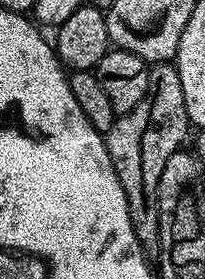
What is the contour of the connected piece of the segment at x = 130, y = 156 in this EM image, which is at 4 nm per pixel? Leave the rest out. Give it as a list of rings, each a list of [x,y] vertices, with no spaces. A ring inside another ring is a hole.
[[[159,63],[153,73],[159,78],[152,80],[147,93],[133,107],[133,111],[116,116],[111,129],[105,134],[109,159],[115,168],[117,179],[125,193],[129,207],[129,219],[135,228],[135,237],[144,254],[159,252],[159,184],[165,163],[180,152],[183,140],[187,137],[189,122],[185,107],[185,91],[181,91],[181,79],[171,63]]]

